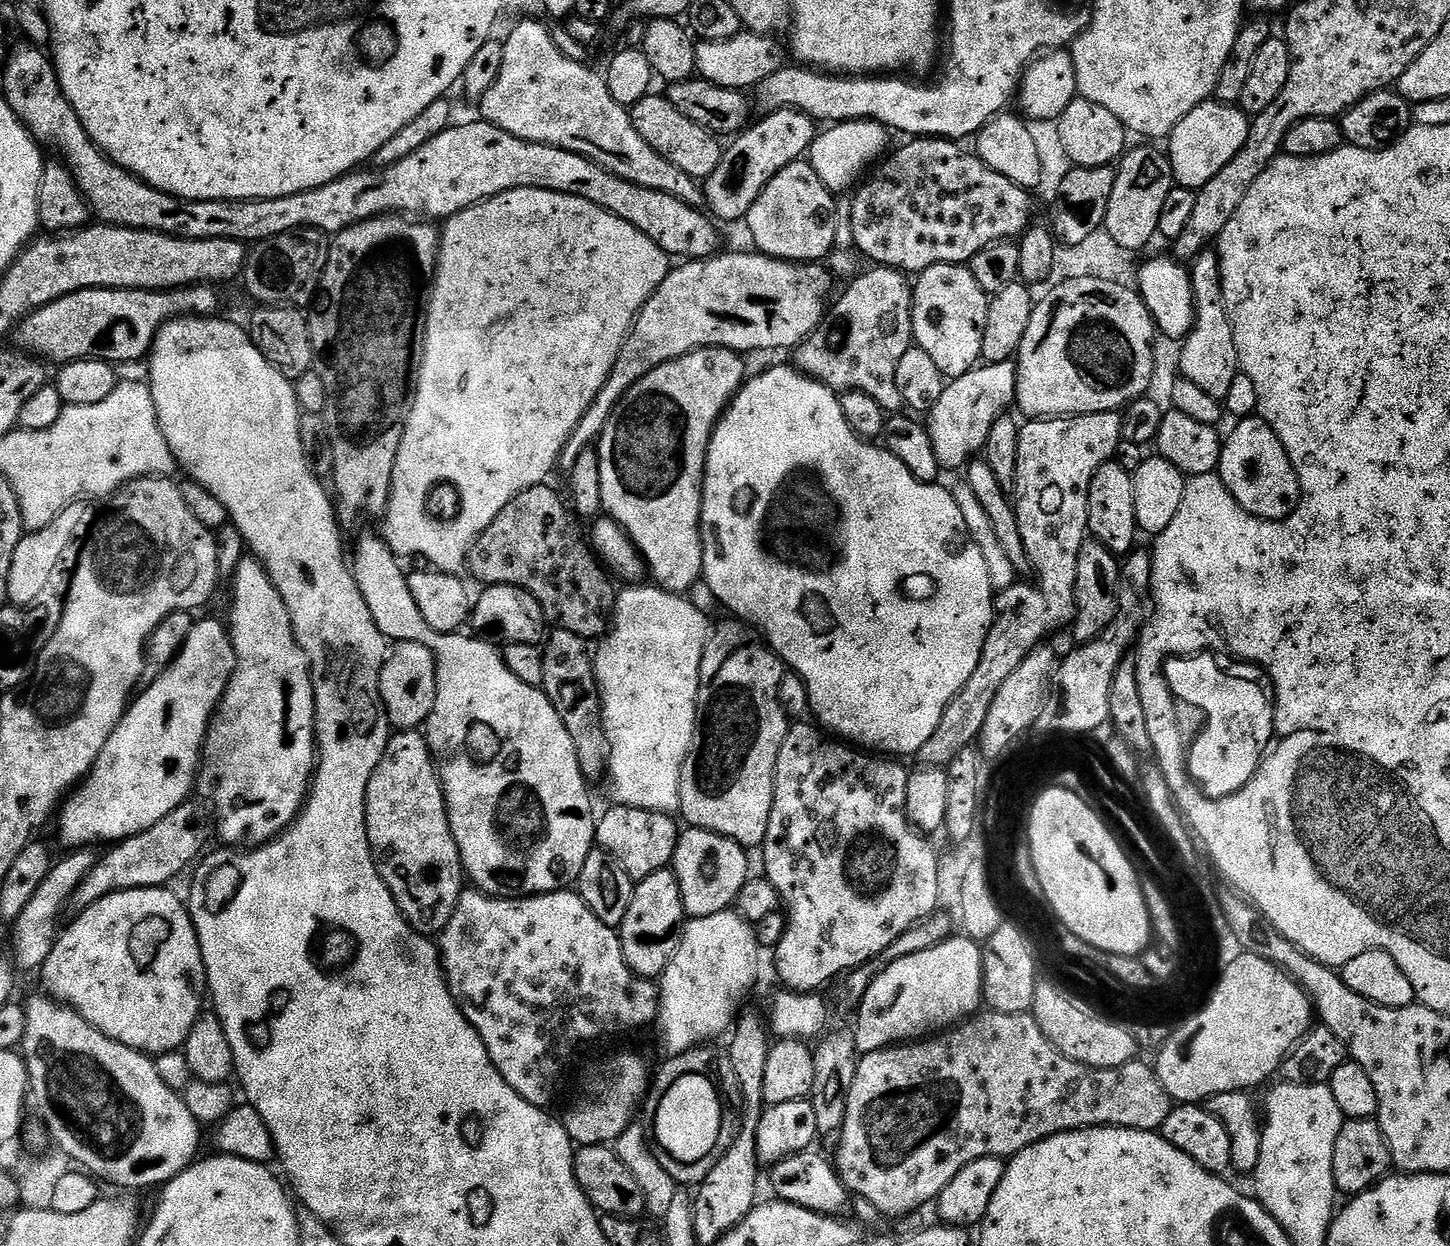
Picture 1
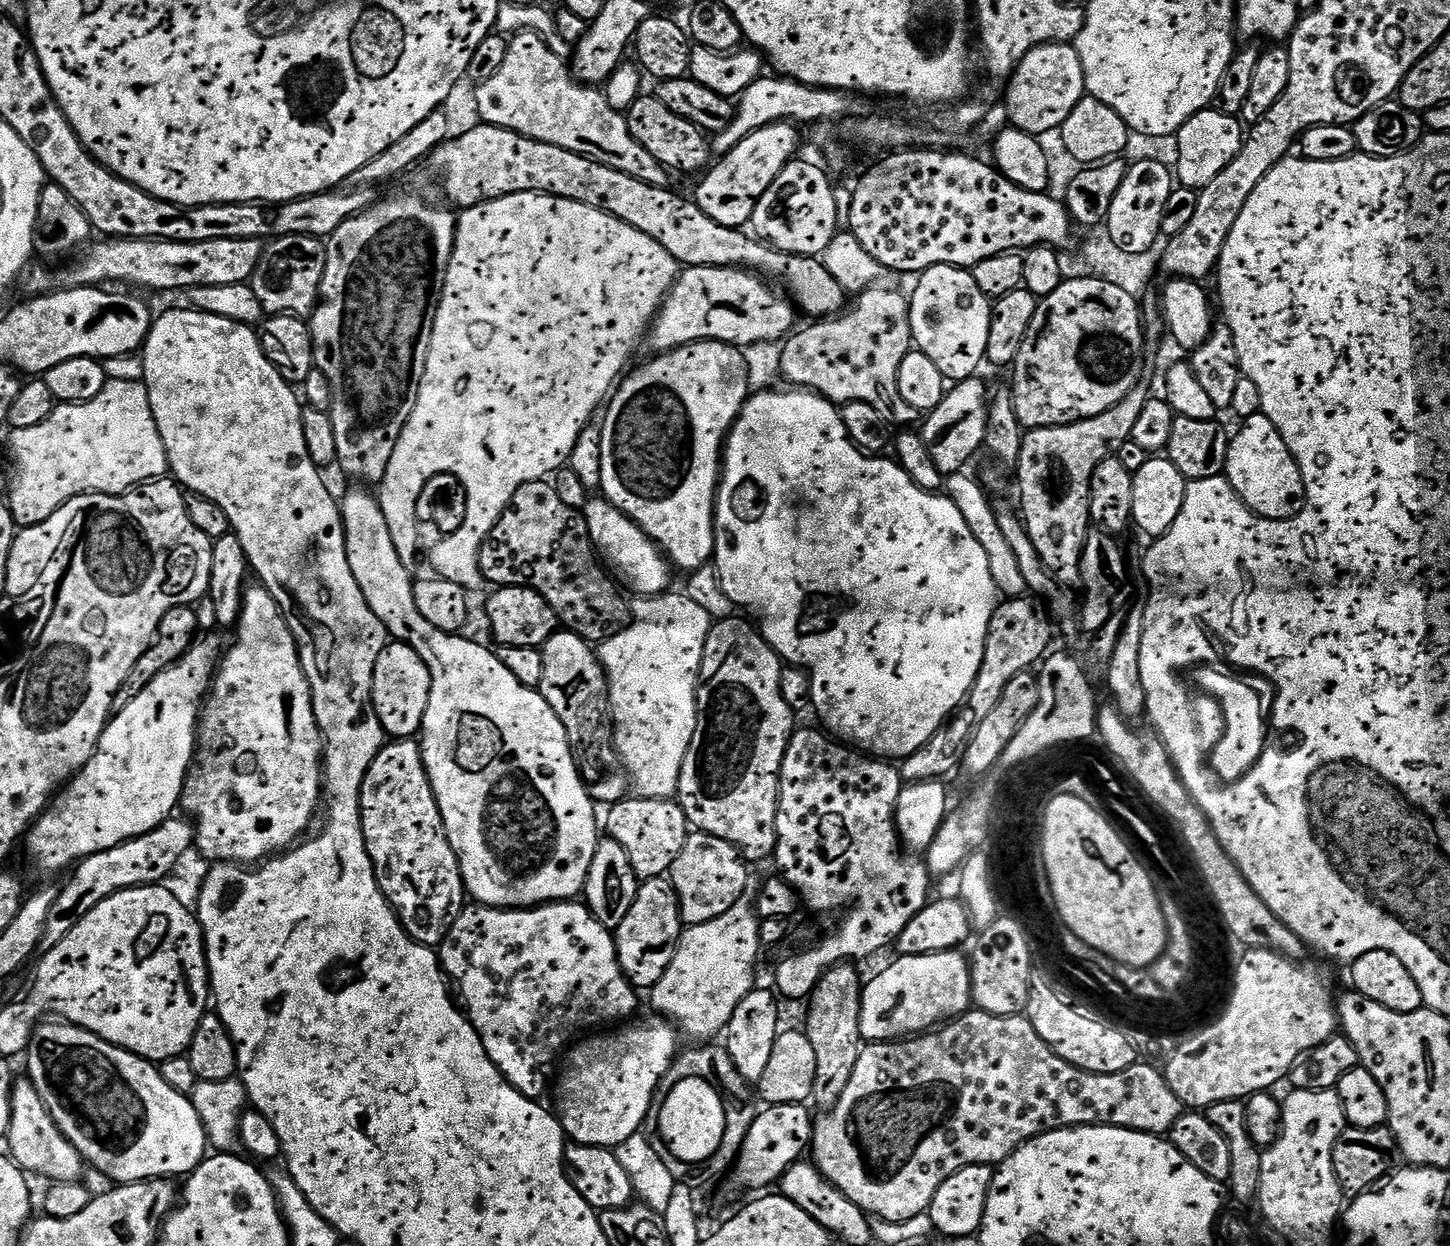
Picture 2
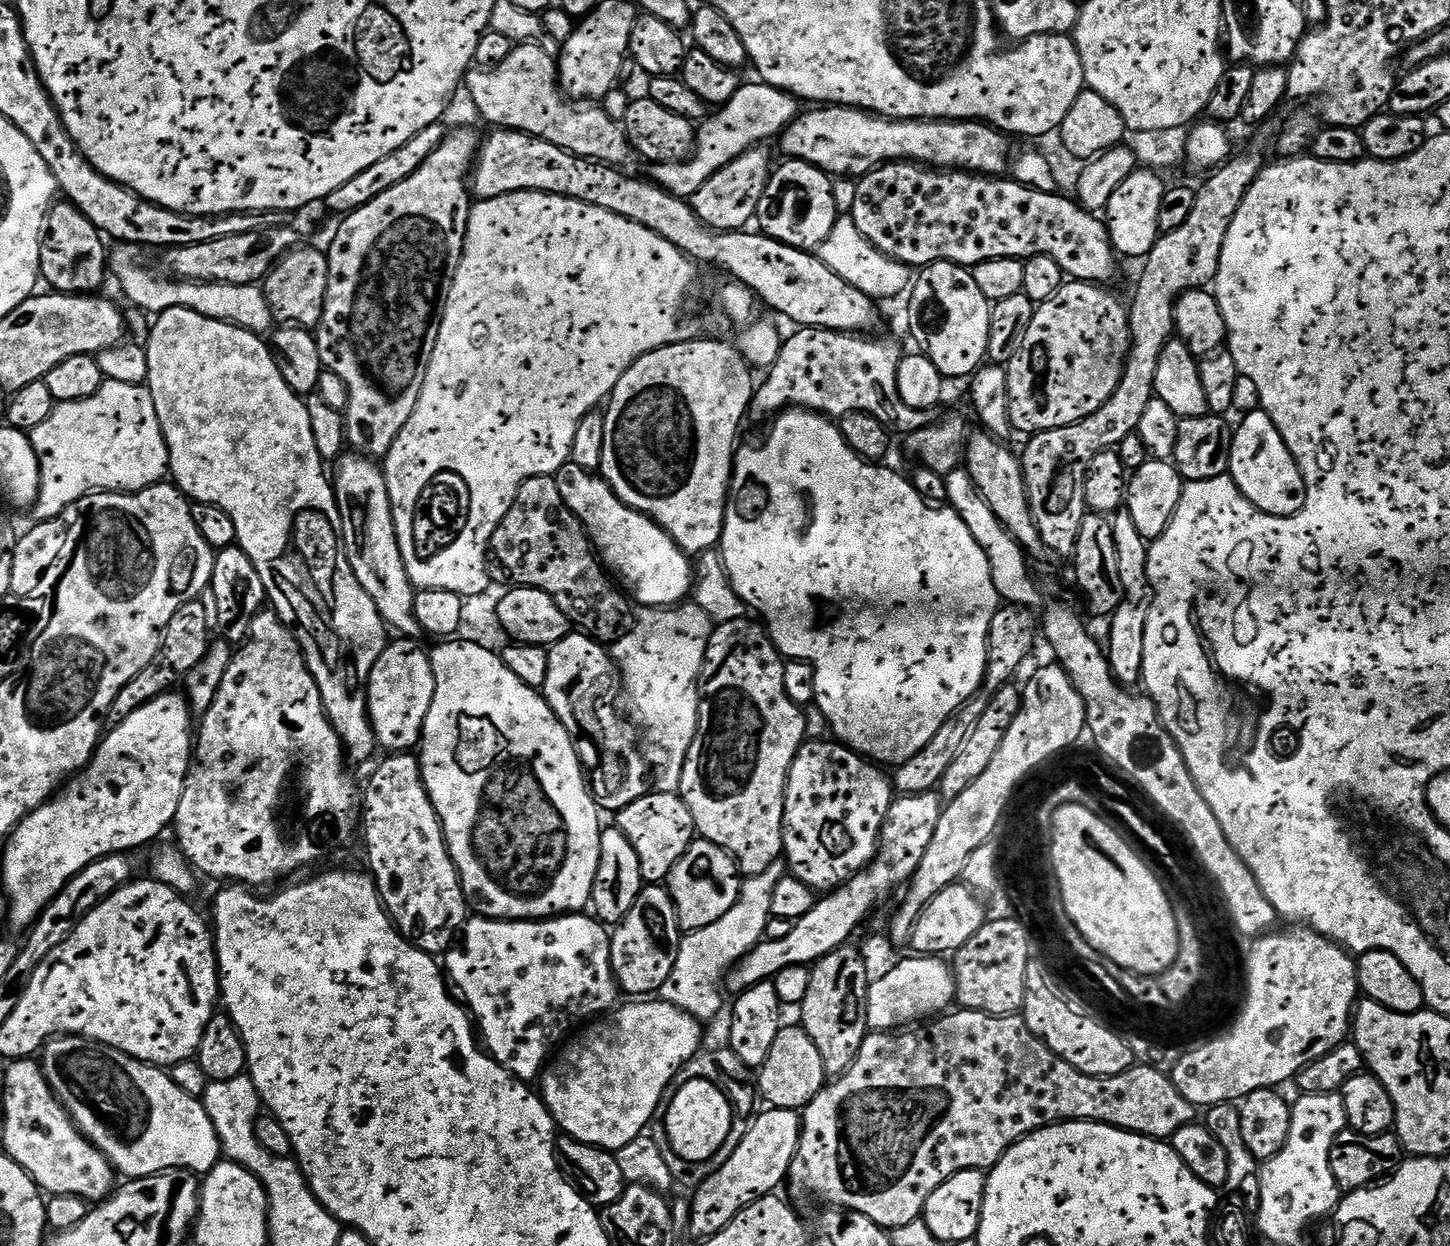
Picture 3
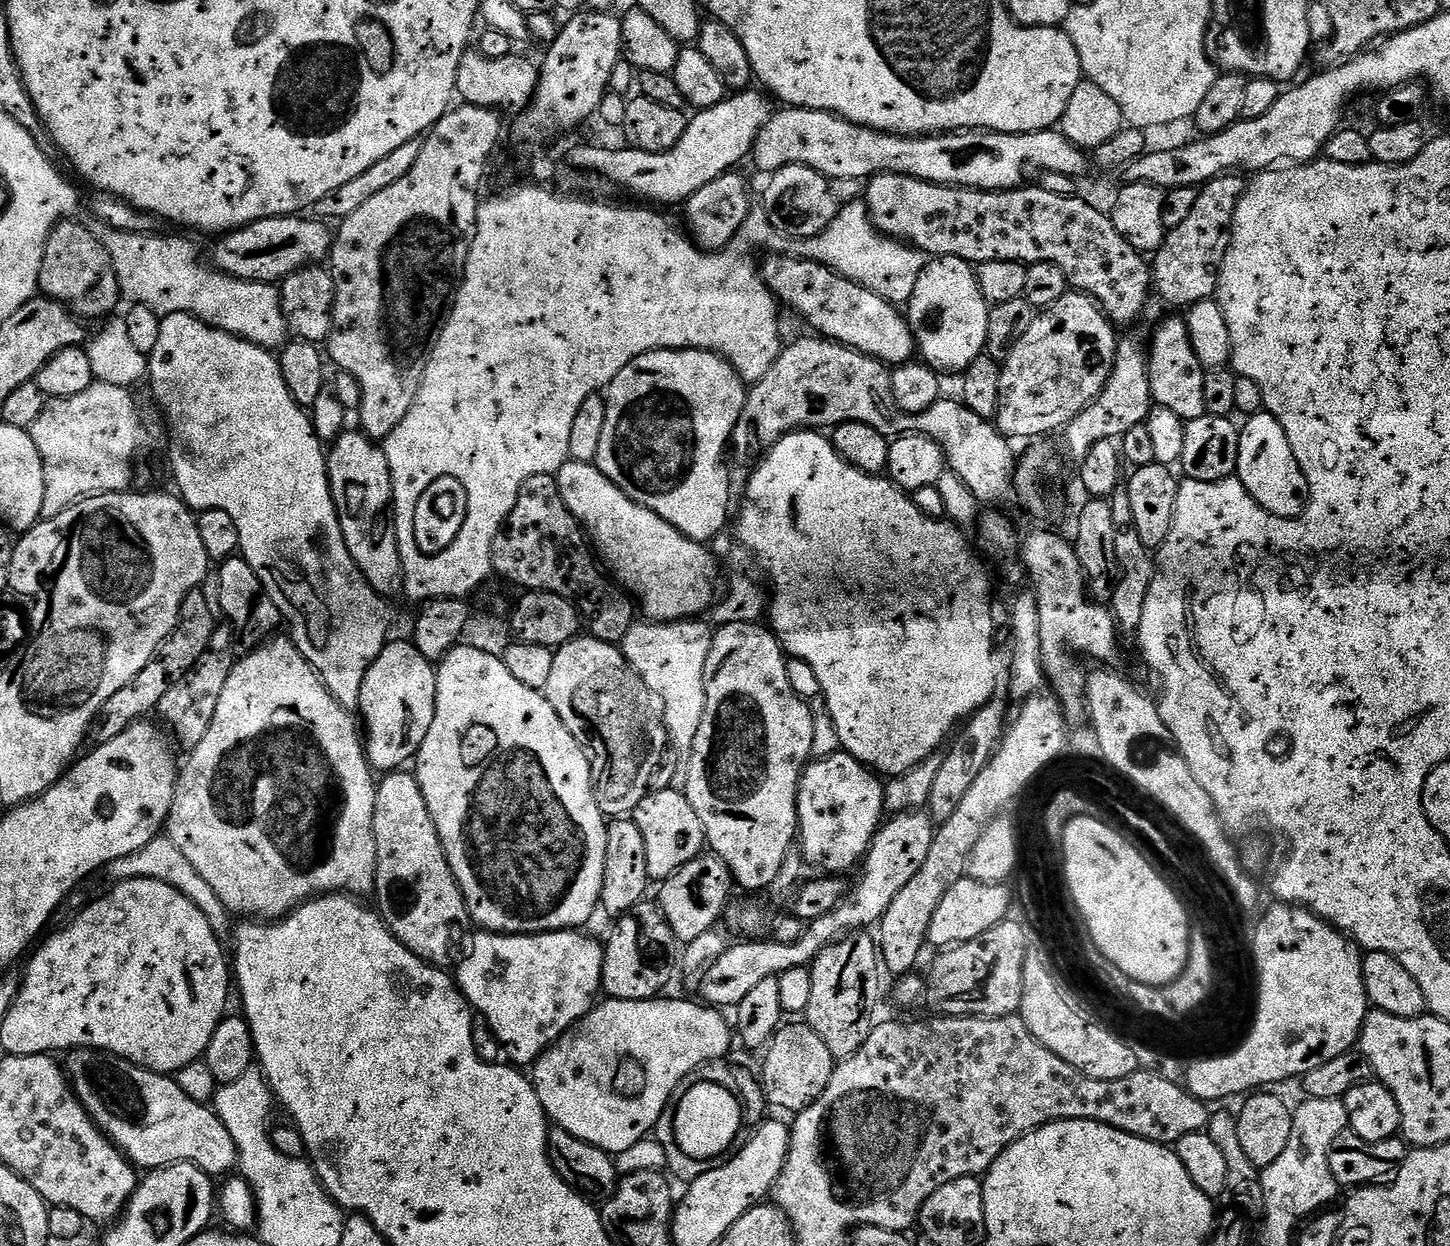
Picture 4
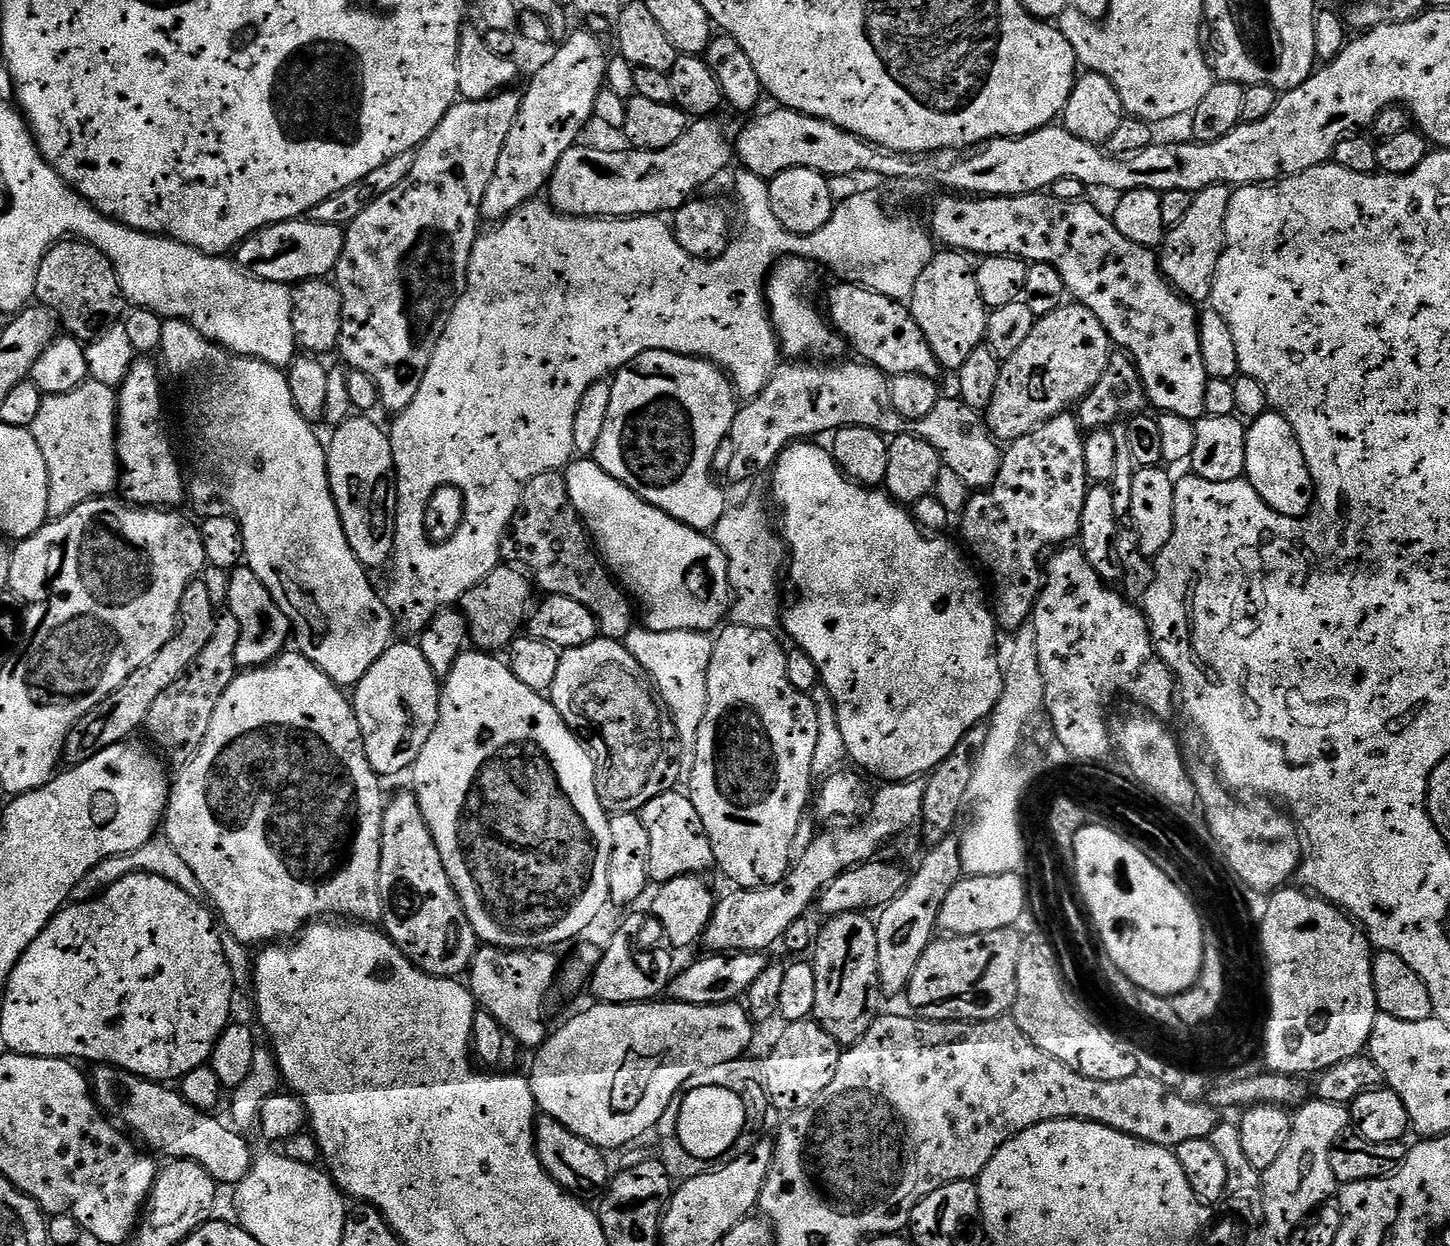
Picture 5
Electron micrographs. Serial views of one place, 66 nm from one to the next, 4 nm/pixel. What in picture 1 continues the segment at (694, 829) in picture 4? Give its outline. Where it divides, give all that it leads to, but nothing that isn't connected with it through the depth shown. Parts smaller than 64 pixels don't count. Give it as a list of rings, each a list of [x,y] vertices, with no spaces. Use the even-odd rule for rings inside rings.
[[[621,804],[609,807],[609,812],[596,821],[596,844],[599,851],[608,852],[630,874],[633,882],[650,878],[658,870],[671,865],[680,841],[681,829],[666,812],[638,810]]]

